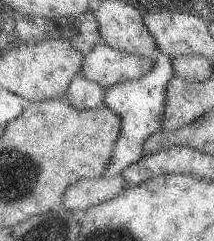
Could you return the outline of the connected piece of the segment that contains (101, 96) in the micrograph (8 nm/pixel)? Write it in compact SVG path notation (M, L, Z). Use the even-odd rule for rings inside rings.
M81 73L75 78L66 98L80 111L92 110L105 104L107 94L108 88Z

